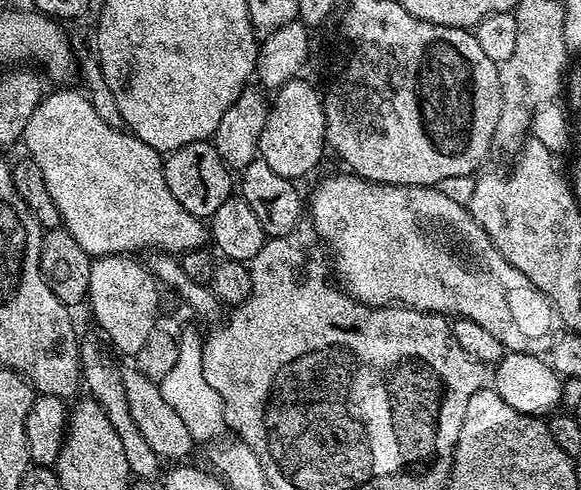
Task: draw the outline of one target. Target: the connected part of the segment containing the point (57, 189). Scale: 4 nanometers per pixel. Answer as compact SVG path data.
M56 88L56 91L45 93L37 108L34 110L33 116L30 117L29 123L26 124L25 132L22 139L22 146L25 146L27 157L34 160L34 164L38 164L38 169L42 171L42 177L46 179L46 188L50 191L50 196L54 200L54 204L58 204L58 212L60 213L60 221L63 229L70 232L70 236L74 236L74 240L78 240L78 244L82 244L82 248L86 248L86 252L93 256L103 256L105 254L126 254L135 255L135 250L144 250L143 252L163 252L165 254L175 254L177 256L189 253L191 250L199 250L209 241L210 230L201 219L194 217L190 212L186 212L186 208L182 208L182 204L178 204L178 200L174 200L174 195L170 192L170 187L166 184L166 176L164 175L164 158L161 151L150 148L150 144L146 144L142 140L138 140L136 135L131 132L125 132L123 129L116 129L106 124L101 117L94 112L94 105L87 94L76 90L64 90L68 88Z

